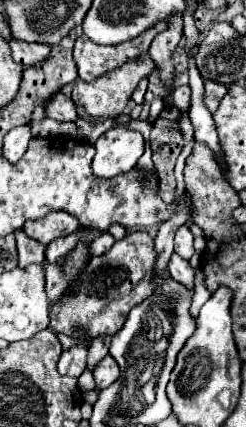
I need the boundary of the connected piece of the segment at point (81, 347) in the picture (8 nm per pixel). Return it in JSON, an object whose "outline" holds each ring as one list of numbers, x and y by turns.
{"outline":[[76,327,72,339,76,339,76,345,62,351,60,359,58,359,58,373,60,375,72,375,72,377,80,377,84,367,86,367,86,357,88,357,88,345,90,339,86,335,84,327]]}

